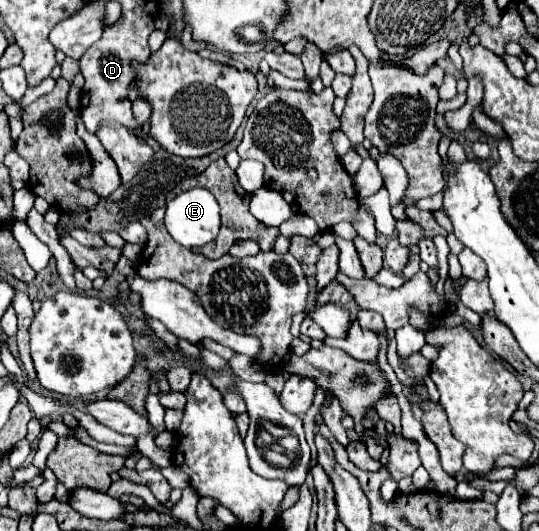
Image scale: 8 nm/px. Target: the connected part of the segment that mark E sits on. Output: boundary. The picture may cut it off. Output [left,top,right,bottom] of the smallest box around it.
[165,189,219,247]

